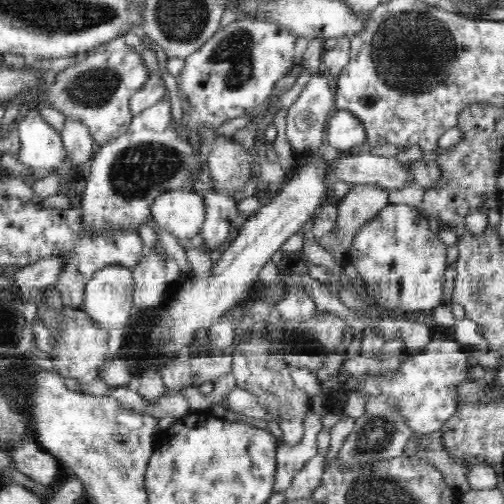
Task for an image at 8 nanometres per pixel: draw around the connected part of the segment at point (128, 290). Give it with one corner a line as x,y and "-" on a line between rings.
122,265
105,266
87,282
82,308
89,314
93,324
101,329
124,328
130,320
133,286
133,269

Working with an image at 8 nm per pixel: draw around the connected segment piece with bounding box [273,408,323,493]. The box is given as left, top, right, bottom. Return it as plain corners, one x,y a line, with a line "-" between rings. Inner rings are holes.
312,408
308,412
303,441
296,446
280,444
276,453
277,474
275,477
274,493
284,492
296,474
304,468
310,458
317,454
317,438
322,432
322,418
316,415

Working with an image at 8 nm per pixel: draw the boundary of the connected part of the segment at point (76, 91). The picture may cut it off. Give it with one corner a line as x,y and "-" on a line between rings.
119,38
111,47
80,56
75,65
59,72
48,89
46,102
64,113
68,120
88,128
99,145
106,145
127,132
133,119
130,107
132,95
148,82
150,76
142,56

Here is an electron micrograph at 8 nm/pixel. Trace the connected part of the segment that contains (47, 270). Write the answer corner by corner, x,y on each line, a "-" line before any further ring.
48,258
35,262
30,266
20,267
12,275
13,287
19,289
19,295
24,298
32,298
47,287
55,286
57,274
61,270
59,258

